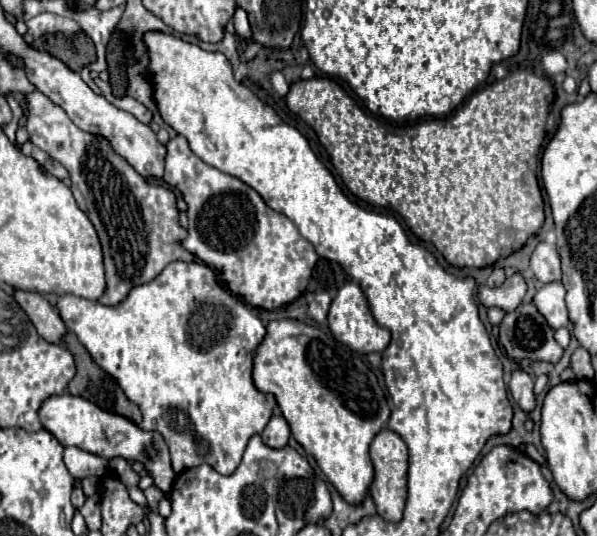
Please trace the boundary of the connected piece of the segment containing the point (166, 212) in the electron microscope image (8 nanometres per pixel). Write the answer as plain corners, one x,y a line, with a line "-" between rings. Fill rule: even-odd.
42,92
28,94
28,122
26,122
30,142
42,148
46,154
50,154
54,160
58,160
72,178
72,184
80,188
82,196
88,202
88,218
98,230
100,242
102,242
105,278
108,282
106,294
98,300
106,306
116,306
126,300
128,292
134,286
142,286
152,282
170,262
182,260
192,262
194,254
182,248
182,240
186,238
186,230
178,224
178,208
176,208
176,196
170,188
160,184
146,184
146,180
120,156
116,156
110,148
110,144
94,134
82,132
74,122
66,116
66,112
50,102

